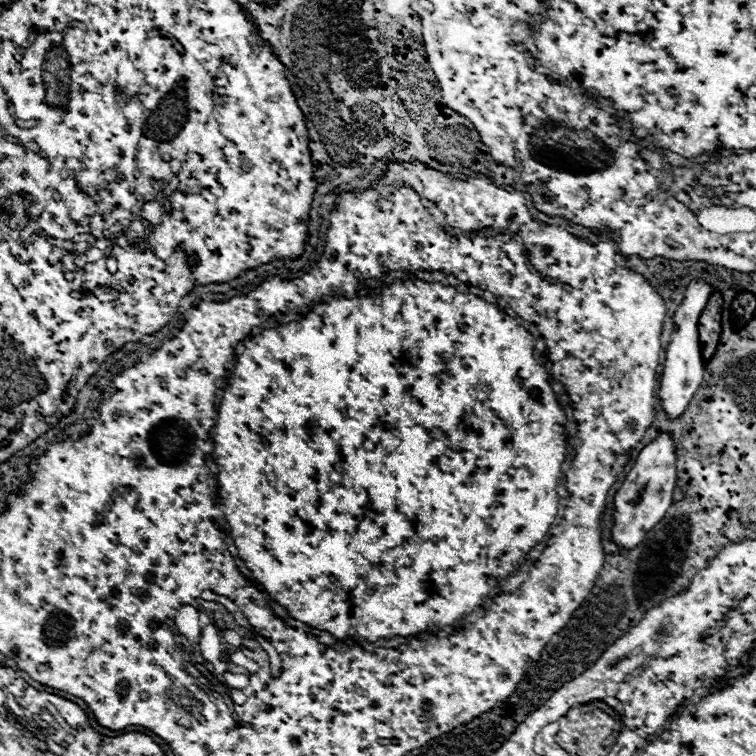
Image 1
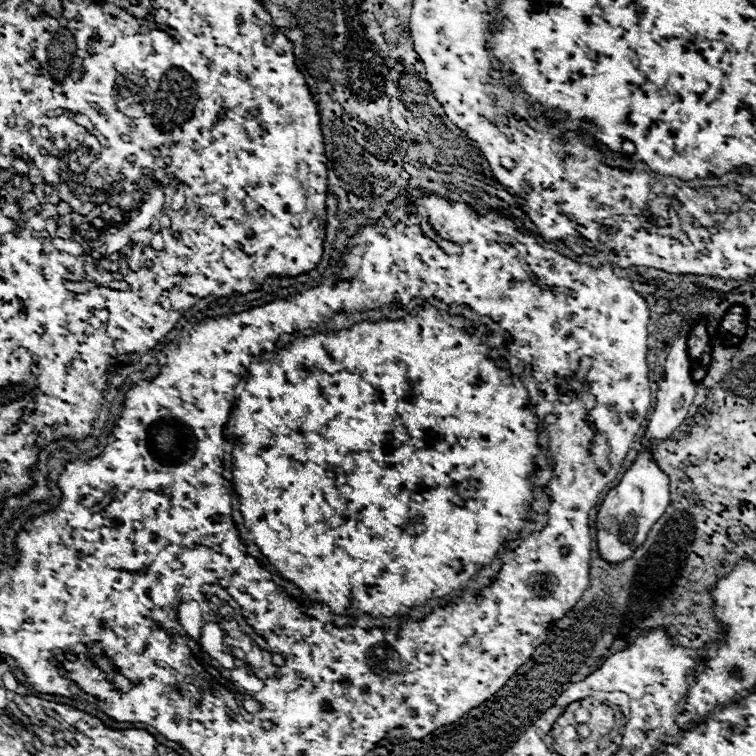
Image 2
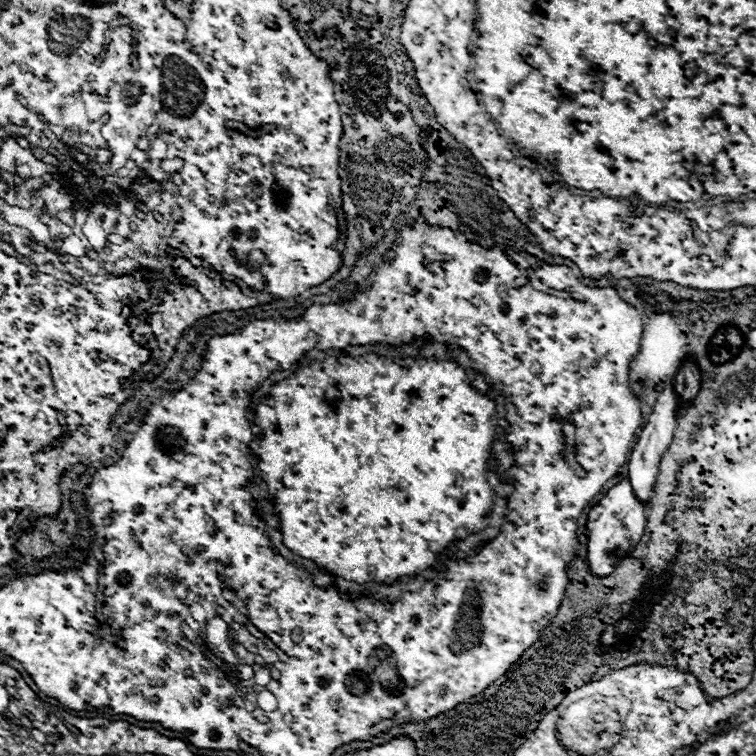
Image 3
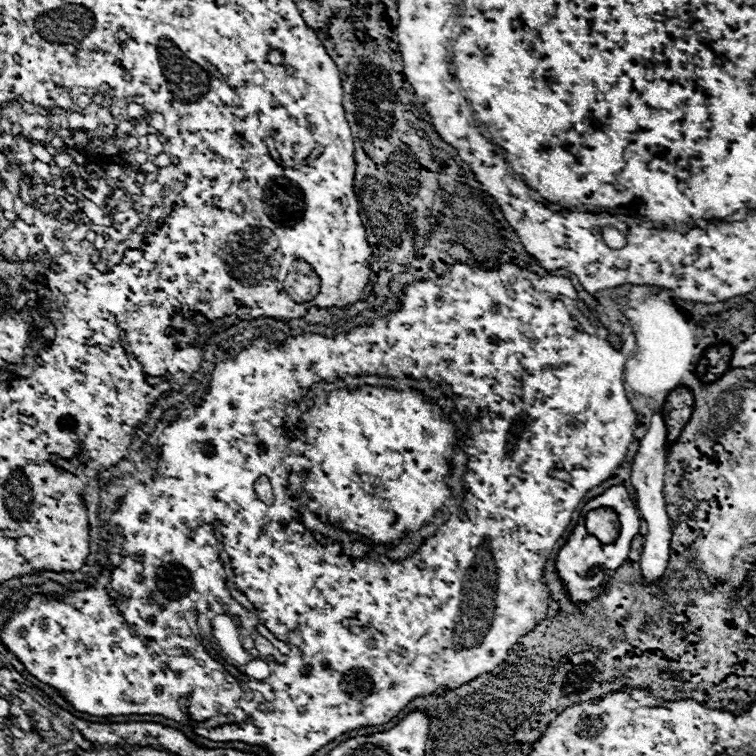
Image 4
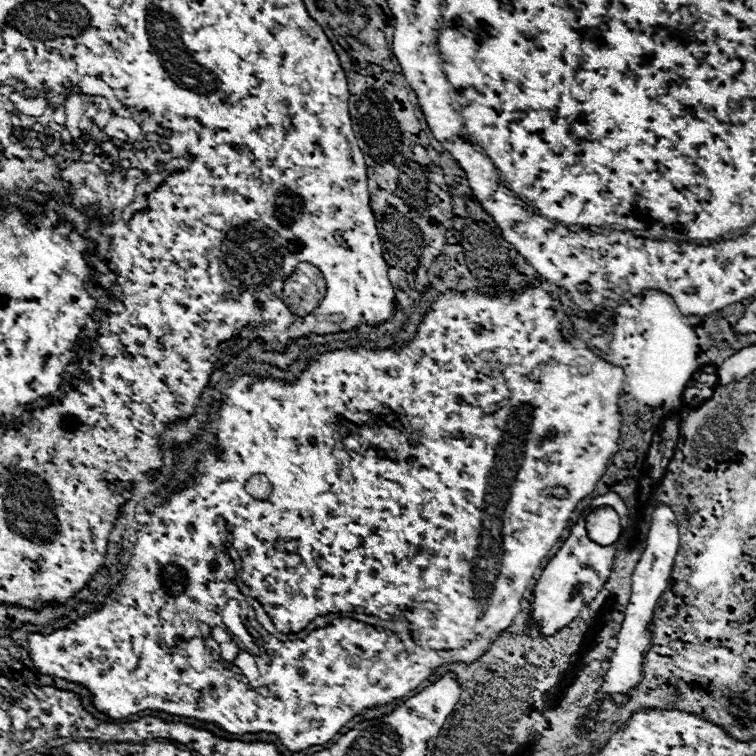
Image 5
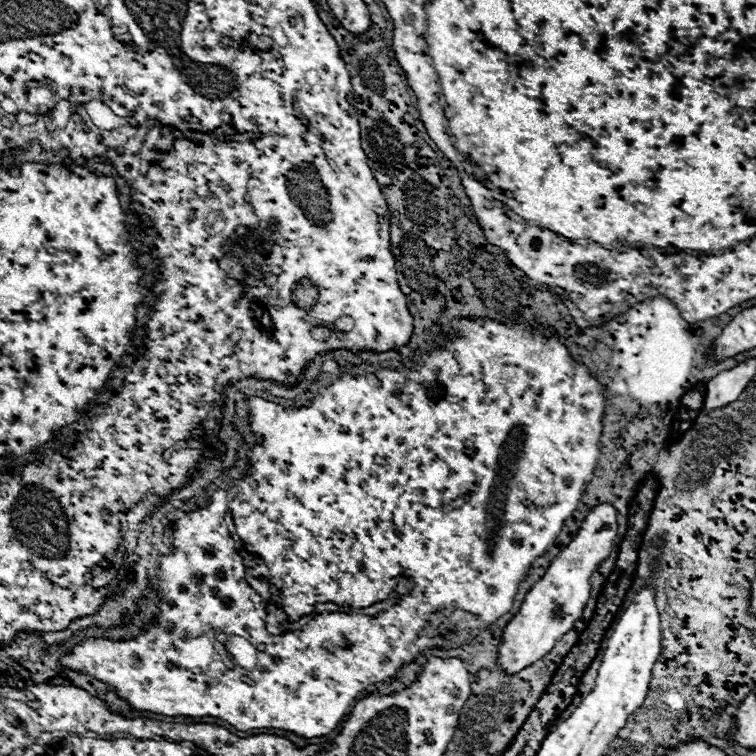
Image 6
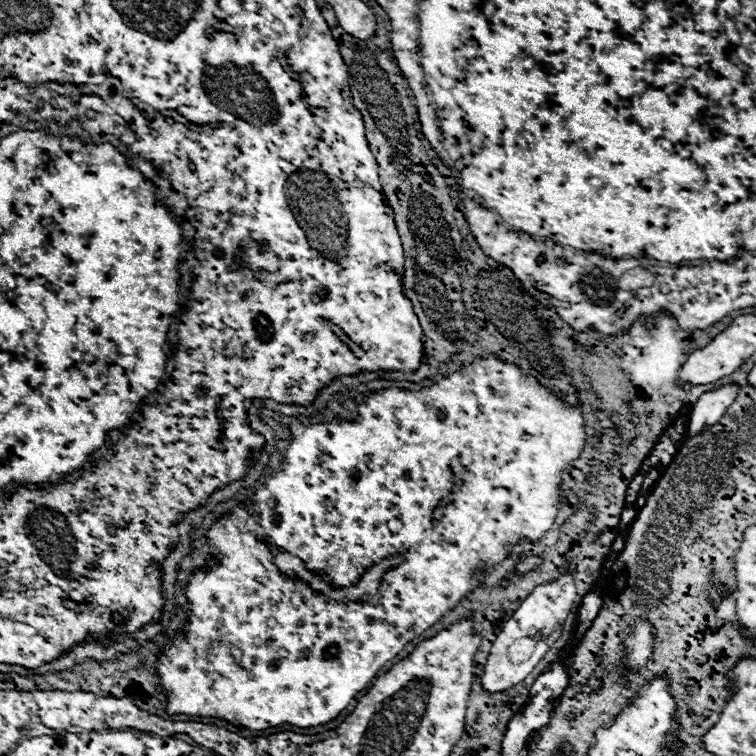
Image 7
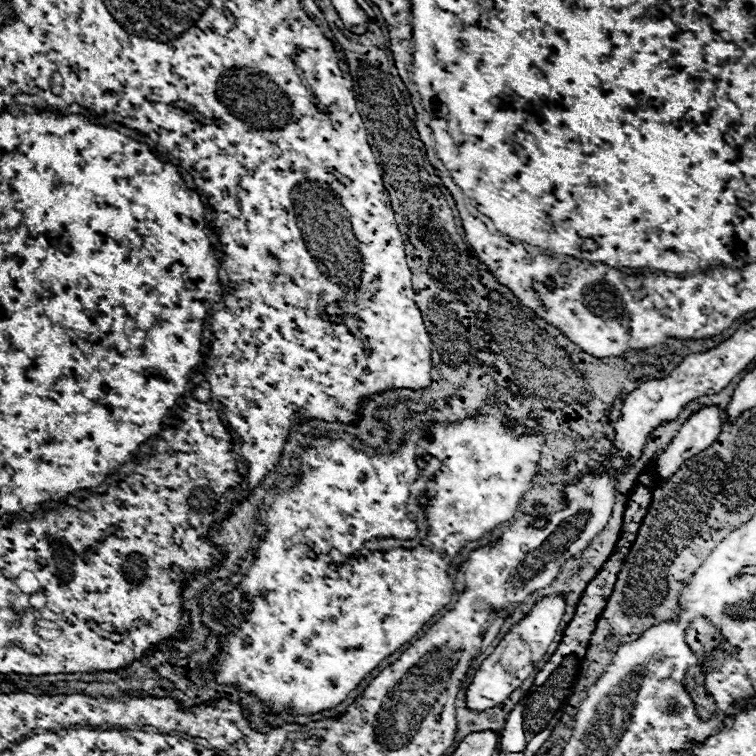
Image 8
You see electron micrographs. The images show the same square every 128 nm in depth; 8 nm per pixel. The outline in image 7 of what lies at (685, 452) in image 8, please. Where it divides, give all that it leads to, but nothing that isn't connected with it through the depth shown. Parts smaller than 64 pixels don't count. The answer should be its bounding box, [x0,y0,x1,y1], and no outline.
[688,384,740,436]

